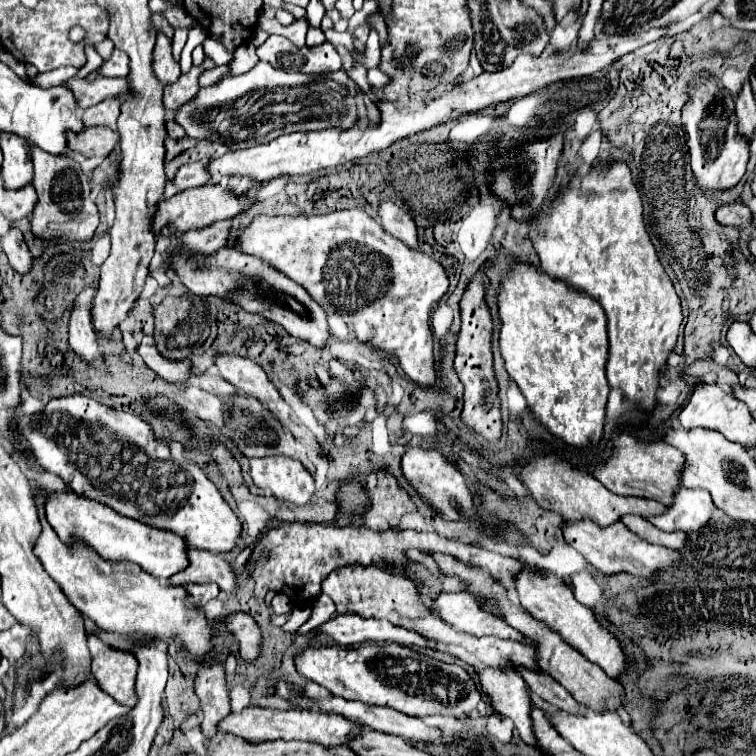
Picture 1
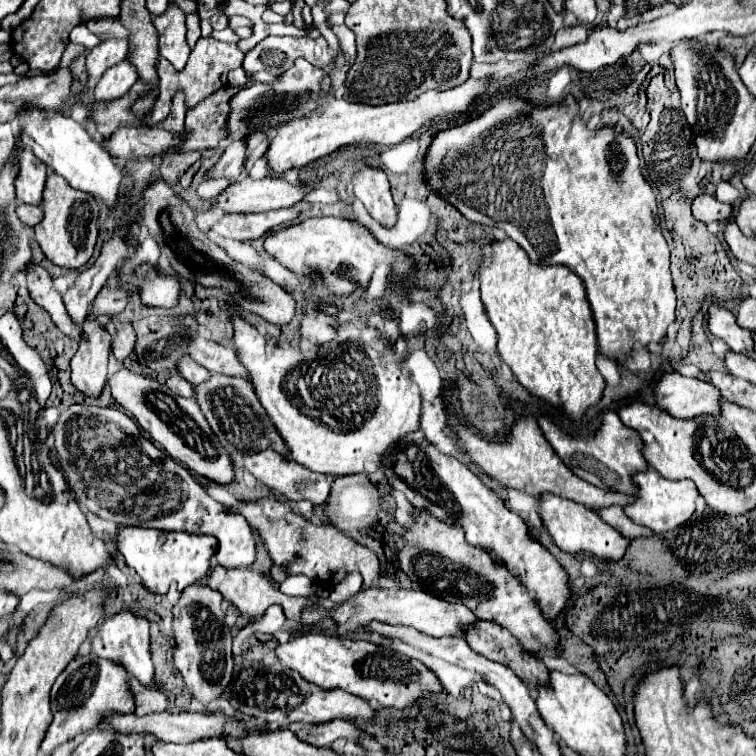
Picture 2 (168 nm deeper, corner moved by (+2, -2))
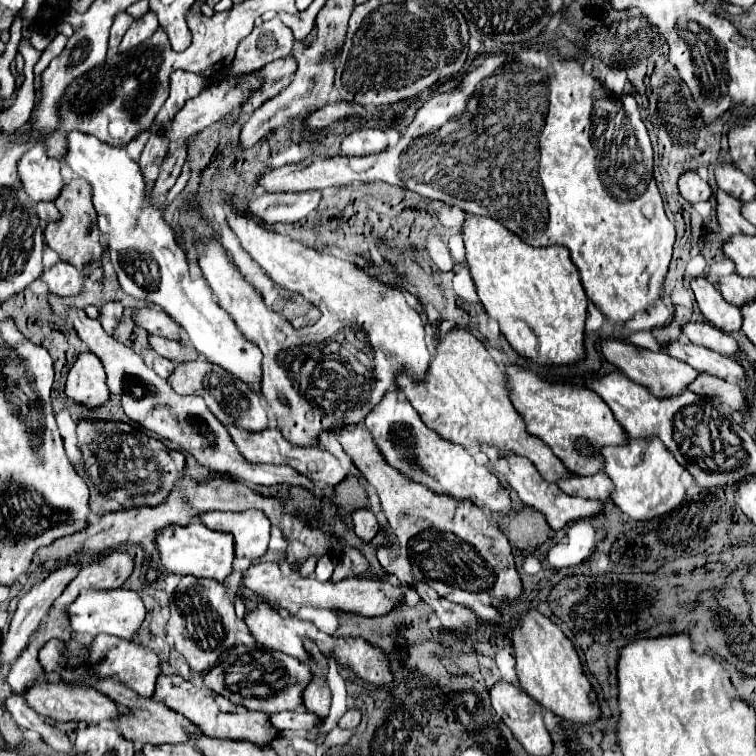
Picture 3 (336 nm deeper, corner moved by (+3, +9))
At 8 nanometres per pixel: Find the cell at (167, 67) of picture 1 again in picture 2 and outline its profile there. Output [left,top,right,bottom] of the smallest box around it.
[152,2,190,70]

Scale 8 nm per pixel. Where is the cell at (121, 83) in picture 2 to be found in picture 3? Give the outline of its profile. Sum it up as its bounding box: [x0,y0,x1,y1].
[119,13,157,53]

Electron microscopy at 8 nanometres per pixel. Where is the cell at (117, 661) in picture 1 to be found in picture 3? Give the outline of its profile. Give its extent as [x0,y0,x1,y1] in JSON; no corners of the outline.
[151,675,283,747]

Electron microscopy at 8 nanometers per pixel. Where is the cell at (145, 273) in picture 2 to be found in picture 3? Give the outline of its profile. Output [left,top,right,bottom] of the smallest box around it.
[63,131,261,391]

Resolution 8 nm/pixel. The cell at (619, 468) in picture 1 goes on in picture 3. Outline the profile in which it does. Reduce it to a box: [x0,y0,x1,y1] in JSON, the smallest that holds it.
[505,365,627,475]

